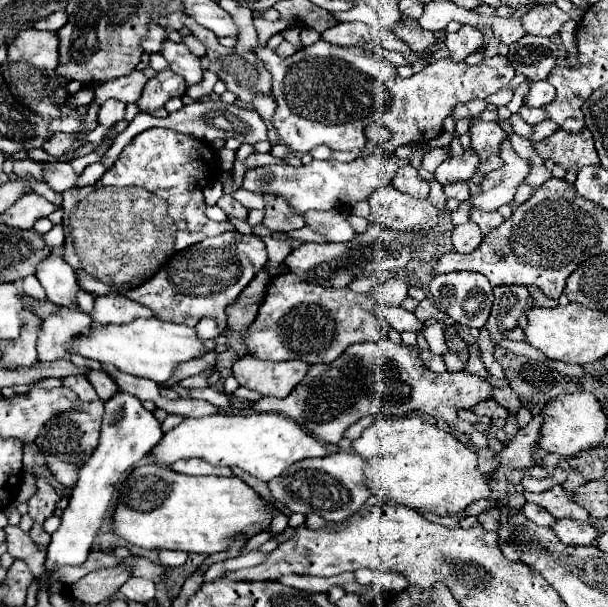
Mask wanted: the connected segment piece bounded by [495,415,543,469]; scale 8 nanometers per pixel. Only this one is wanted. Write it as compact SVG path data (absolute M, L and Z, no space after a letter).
M535 415L531 423L517 431L517 435L495 455L499 465L507 465L513 469L527 469L533 467L533 447L537 445L539 431L543 425L543 415Z

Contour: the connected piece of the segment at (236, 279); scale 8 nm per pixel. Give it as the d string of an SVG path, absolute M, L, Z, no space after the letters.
M223 233L209 237L189 249L177 251L149 281L127 289L125 297L149 307L155 317L195 327L203 317L217 321L219 329L227 327L225 307L233 303L249 281L265 267L265 243L255 235Z

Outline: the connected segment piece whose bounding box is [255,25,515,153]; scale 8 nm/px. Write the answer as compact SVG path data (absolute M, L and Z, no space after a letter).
M463 25L457 33L447 33L445 45L453 59L437 59L425 65L419 73L409 79L401 79L397 69L391 61L383 59L381 55L367 51L363 47L339 47L327 41L317 41L295 55L283 59L269 47L255 47L255 55L265 63L267 71L273 77L273 97L275 97L275 113L271 125L277 129L279 137L295 151L307 153L317 145L329 145L333 151L349 151L349 149L363 149L367 143L365 127L369 123L383 123L393 137L387 141L385 151L393 153L399 145L417 143L417 133L421 141L435 139L443 131L443 119L451 115L455 105L467 103L471 99L487 99L489 95L497 93L499 89L507 87L515 75L515 69L503 55L495 55L491 59L483 59L479 65L467 65L463 59L477 51L483 45L483 35L477 27Z

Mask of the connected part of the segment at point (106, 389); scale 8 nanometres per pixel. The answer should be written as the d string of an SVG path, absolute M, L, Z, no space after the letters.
M91 371L87 377L89 377L91 385L95 387L95 391L97 391L97 395L99 395L99 399L101 399L101 401L107 401L109 397L113 397L113 395L119 391L117 383L115 383L107 373Z

